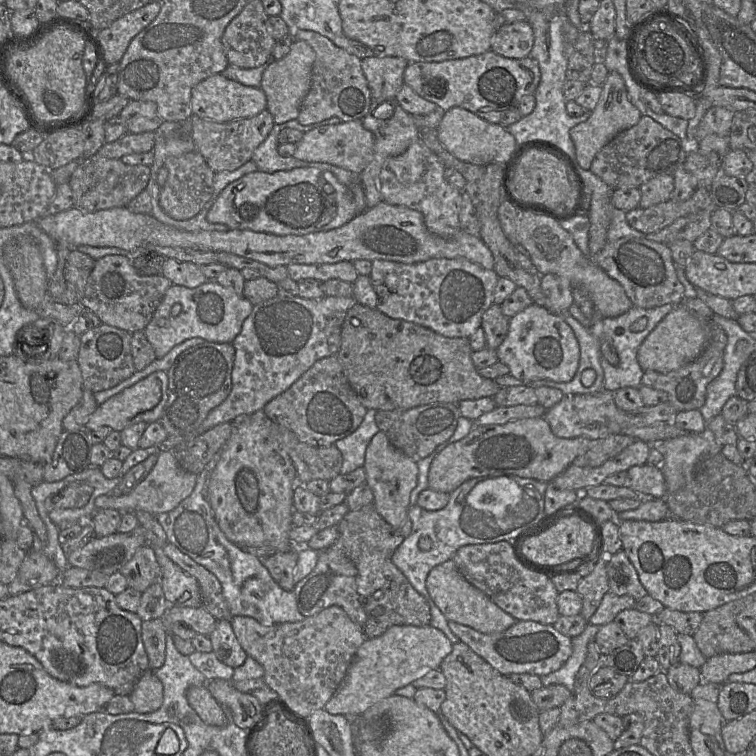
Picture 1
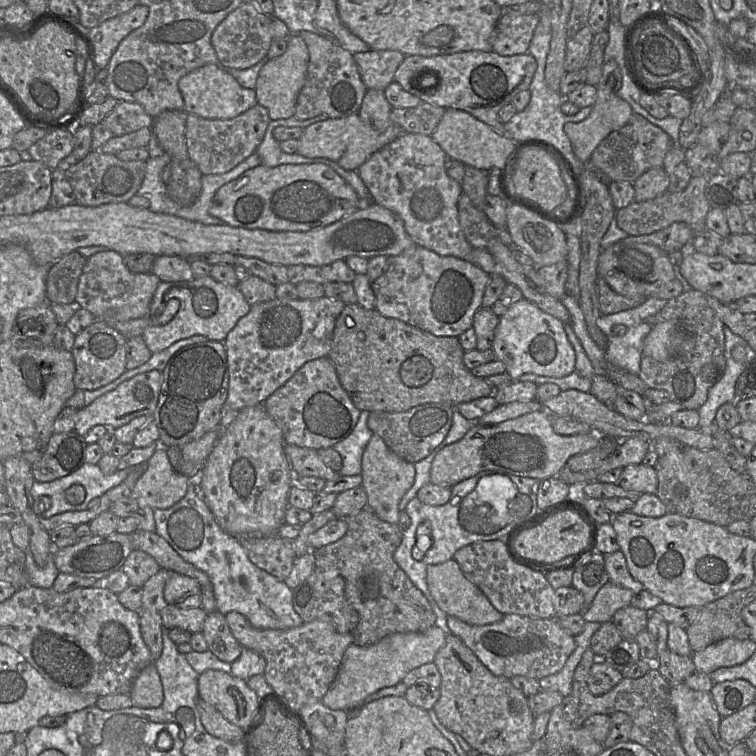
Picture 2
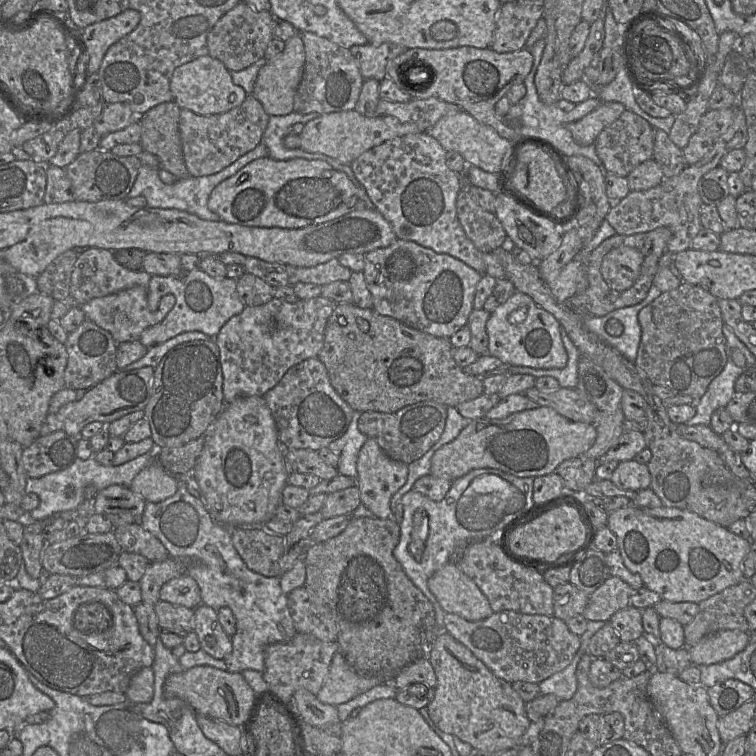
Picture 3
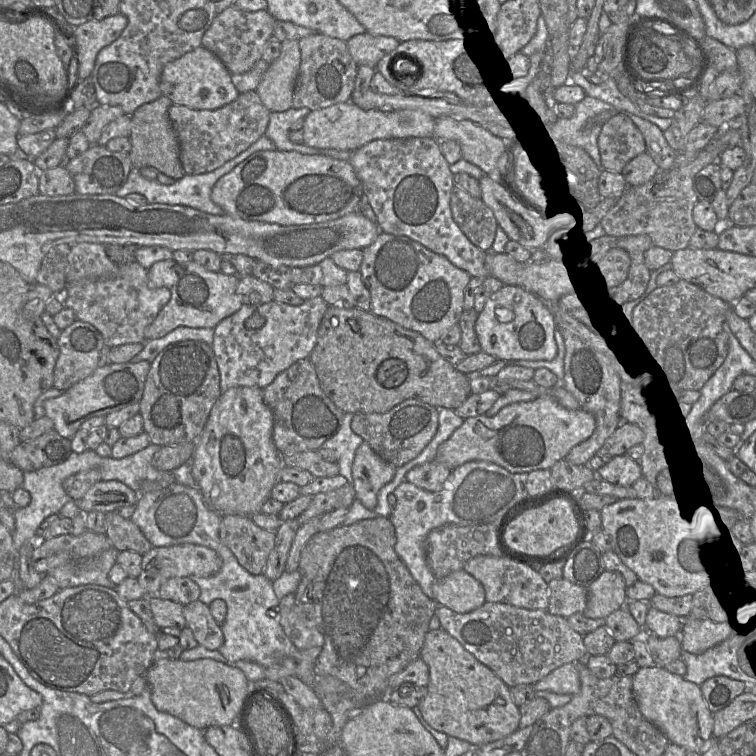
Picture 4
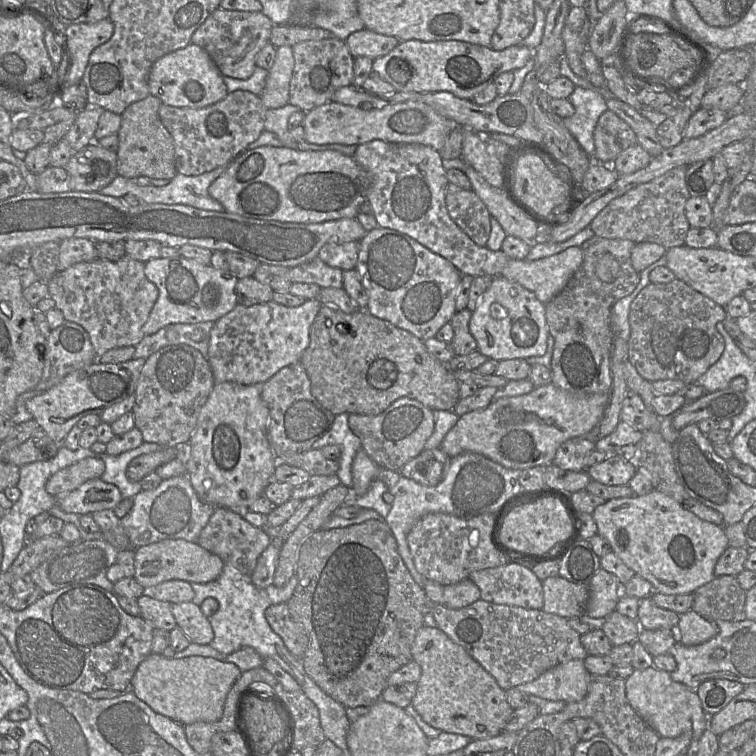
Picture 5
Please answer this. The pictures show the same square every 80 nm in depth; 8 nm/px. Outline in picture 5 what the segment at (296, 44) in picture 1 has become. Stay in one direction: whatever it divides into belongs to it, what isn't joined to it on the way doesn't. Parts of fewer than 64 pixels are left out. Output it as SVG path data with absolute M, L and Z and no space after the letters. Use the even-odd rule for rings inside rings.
M277 47L274 63L268 70L265 87L260 95L266 109L280 108L288 104L293 68L292 47Z

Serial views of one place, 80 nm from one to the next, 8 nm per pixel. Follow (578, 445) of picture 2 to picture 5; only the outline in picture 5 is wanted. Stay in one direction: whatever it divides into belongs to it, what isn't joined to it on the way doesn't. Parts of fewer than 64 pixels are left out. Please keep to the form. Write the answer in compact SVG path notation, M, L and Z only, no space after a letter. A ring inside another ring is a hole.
M553 383L535 387L531 392L494 399L486 408L459 416L456 424L443 438L440 449L453 458L463 453L476 453L510 469L547 467L553 464L557 449L567 440L584 436L602 419L608 404L608 393L574 395Z

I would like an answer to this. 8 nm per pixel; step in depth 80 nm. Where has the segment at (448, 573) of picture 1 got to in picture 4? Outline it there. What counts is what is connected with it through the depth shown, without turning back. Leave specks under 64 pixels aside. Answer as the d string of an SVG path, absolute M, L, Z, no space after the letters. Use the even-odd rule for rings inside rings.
M463 569L435 579L432 586L435 601L457 613L468 613L486 602L480 582Z

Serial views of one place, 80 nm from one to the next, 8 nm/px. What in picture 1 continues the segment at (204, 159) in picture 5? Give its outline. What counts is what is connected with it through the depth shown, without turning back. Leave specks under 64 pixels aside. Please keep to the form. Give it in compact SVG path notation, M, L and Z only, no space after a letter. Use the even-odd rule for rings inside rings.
M267 109L254 117L230 122L214 122L198 116L192 116L190 122L196 152L204 157L208 166L216 173L235 171L251 160L254 151L268 137L275 124Z

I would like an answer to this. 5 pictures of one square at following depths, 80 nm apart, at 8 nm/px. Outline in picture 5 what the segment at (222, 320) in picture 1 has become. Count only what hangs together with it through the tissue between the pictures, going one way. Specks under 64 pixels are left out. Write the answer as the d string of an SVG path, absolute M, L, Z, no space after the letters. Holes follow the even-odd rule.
M183 256L155 258L145 263L145 276L158 289L158 298L143 326L145 335L175 323L216 322L238 304L235 292L239 280L230 271L216 269Z

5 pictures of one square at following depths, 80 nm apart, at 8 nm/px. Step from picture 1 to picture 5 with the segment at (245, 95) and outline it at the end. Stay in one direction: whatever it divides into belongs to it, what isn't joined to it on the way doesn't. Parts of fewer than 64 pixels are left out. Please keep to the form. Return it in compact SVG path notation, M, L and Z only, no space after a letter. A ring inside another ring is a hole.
M189 43L153 63L148 86L150 95L159 98L164 105L200 109L222 100L228 94L223 77L206 51L198 45Z

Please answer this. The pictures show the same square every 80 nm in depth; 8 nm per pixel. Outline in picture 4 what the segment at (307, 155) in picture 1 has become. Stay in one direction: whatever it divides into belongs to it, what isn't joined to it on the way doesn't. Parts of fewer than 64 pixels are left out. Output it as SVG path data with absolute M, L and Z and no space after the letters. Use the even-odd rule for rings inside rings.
M349 101L311 110L304 118L303 144L314 148L355 151L376 139L433 137L434 126L435 119L420 110L365 111Z

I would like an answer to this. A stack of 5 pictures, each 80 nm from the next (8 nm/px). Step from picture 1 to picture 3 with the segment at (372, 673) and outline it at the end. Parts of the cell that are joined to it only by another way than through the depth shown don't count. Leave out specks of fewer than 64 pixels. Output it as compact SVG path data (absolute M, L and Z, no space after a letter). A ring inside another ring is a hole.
M338 651L332 659L325 682L316 696L323 703L337 706L386 682L388 681L383 681L382 678L358 675Z

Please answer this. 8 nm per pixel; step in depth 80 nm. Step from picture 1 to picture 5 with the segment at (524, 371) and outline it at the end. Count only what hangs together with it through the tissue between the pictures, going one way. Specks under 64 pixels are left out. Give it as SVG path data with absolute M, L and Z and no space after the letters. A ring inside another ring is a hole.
M495 276L472 311L469 331L477 343L477 351L497 361L543 356L549 336L545 304L520 284Z

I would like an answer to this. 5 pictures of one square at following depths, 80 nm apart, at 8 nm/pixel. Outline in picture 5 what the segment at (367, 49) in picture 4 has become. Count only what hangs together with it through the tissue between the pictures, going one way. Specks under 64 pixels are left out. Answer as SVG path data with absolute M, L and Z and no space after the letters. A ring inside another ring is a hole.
M367 28L351 33L345 39L345 43L353 58L365 56L372 60L386 55L399 42L395 37L378 34Z

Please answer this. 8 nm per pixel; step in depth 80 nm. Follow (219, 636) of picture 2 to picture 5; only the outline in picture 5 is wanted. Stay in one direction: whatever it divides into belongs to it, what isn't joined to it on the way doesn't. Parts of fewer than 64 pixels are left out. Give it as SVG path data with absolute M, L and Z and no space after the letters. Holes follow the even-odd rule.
M190 602L172 604L172 613L179 627L191 643L210 644L214 631L200 606Z

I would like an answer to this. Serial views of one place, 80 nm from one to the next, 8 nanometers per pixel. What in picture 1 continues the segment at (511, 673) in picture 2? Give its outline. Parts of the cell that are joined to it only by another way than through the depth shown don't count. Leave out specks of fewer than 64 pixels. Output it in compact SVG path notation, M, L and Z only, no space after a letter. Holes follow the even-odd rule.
M450 620L448 627L461 642L504 676L514 673L548 675L561 668L572 654L572 638L557 631L553 625L535 621L517 621L505 631L490 634Z

